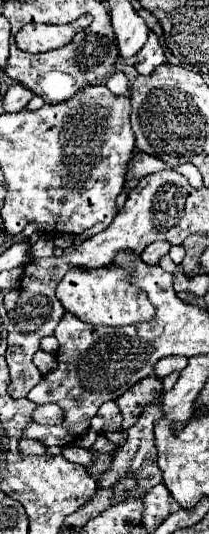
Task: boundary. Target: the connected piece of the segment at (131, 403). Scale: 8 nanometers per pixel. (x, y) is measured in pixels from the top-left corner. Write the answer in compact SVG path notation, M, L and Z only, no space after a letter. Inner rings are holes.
M153 373L147 375L145 379L141 379L139 383L135 383L129 391L125 391L115 403L119 405L121 413L123 413L123 431L127 431L139 417L141 407L145 403L157 401L157 393L163 389L161 379L157 379Z

